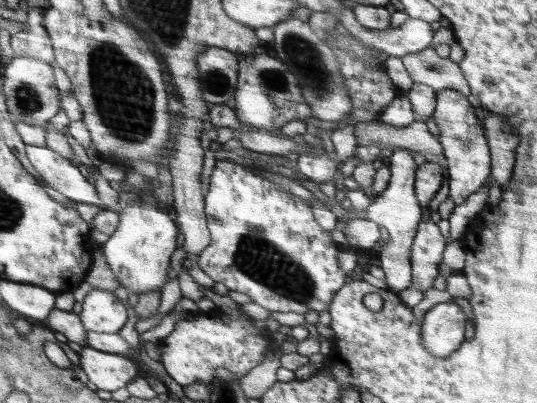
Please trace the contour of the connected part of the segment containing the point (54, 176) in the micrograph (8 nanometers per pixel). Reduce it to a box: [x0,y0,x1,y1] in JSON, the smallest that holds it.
[27,145,102,205]

